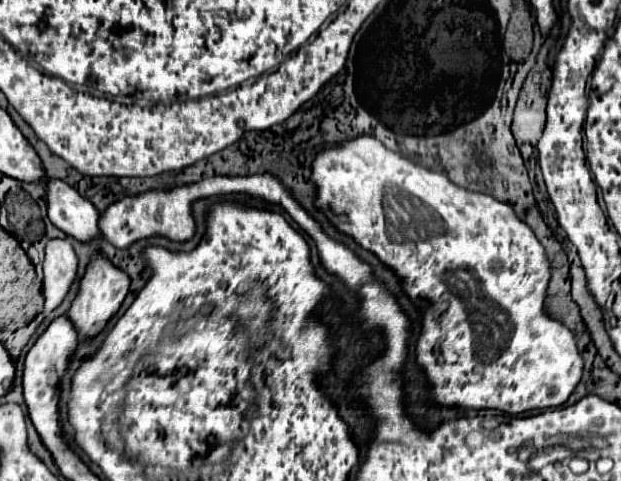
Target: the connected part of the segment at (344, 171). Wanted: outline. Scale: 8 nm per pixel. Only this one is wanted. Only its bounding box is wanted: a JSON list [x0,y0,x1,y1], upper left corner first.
[311,136,583,414]

